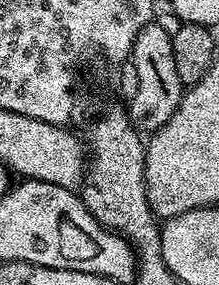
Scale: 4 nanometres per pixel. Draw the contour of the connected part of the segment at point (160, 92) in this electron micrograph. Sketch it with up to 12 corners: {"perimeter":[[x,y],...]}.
{"perimeter":[[158,22],[134,43],[130,121],[153,134],[184,95],[171,33]]}

